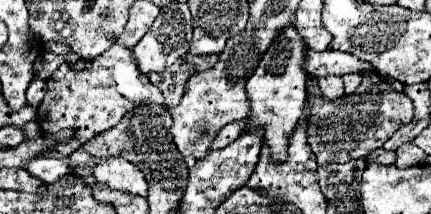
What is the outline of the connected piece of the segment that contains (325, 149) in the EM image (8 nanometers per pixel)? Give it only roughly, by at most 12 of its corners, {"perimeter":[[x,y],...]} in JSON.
{"perimeter":[[387,81],[325,101],[307,83],[317,165],[365,159],[413,119]]}

